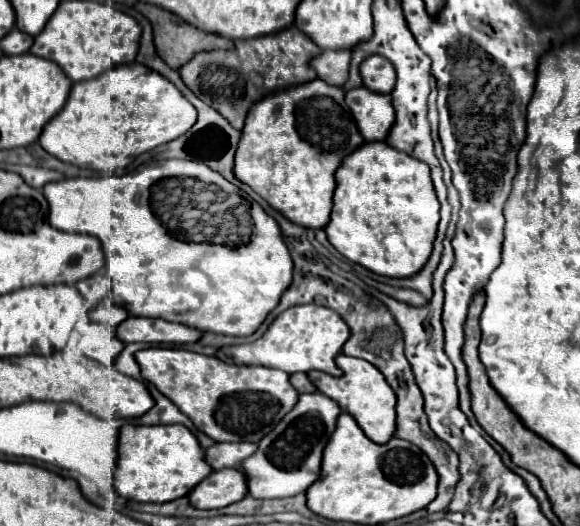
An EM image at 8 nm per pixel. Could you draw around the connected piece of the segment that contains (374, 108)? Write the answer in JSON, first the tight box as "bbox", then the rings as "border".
{"bbox":[346,87,394,141],"border":[[[366,87],[346,91],[346,105],[358,123],[358,129],[366,141],[384,141],[394,125],[394,107],[390,95],[374,93]]]}

